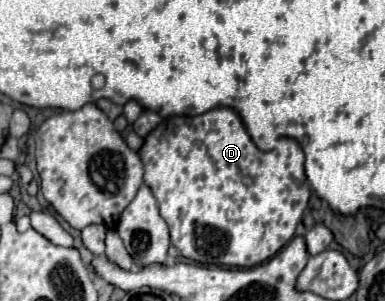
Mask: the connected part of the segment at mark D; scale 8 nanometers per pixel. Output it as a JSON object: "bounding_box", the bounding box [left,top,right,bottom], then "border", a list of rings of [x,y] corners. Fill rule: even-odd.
{"bounding_box":[140,108,310,268],"border":[[[214,108],[206,114],[200,114],[200,116],[172,116],[172,118],[166,118],[162,120],[146,138],[144,138],[144,146],[140,148],[140,158],[142,158],[142,164],[146,168],[146,174],[144,174],[144,184],[148,184],[158,200],[158,206],[160,206],[160,216],[166,220],[168,228],[170,228],[170,238],[172,238],[172,244],[176,246],[176,250],[188,258],[188,260],[194,260],[194,262],[200,262],[200,264],[212,264],[212,266],[238,266],[238,268],[252,268],[264,260],[268,260],[270,256],[274,256],[286,242],[290,242],[294,238],[294,232],[296,232],[296,226],[300,222],[300,216],[302,212],[306,210],[308,206],[308,198],[310,198],[310,184],[308,184],[308,178],[304,174],[304,152],[300,148],[300,144],[294,140],[294,138],[280,138],[274,146],[274,150],[260,150],[252,138],[248,136],[246,128],[244,128],[244,122],[240,120],[238,112],[232,110],[232,108]],[[244,178],[250,178],[252,182],[250,184],[244,184]]]}

